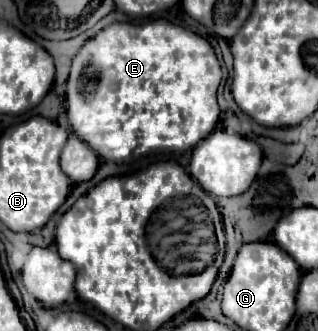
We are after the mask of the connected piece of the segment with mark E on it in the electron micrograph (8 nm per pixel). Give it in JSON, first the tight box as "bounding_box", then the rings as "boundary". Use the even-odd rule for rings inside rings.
{"bounding_box":[66,20,222,164],"boundary":[[[152,20],[140,26],[116,22],[90,38],[72,60],[66,112],[74,134],[86,140],[86,144],[90,144],[90,148],[94,148],[105,162],[120,164],[130,159],[132,154],[143,155],[158,148],[163,148],[164,154],[170,156],[171,153],[176,157],[194,148],[214,130],[220,116],[220,108],[216,104],[220,78],[222,70],[214,48],[202,36],[168,20]],[[90,66],[98,72],[98,84],[94,88],[86,88],[82,82],[82,76]]]}

